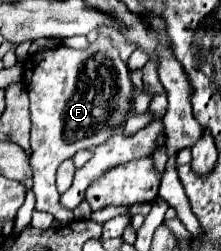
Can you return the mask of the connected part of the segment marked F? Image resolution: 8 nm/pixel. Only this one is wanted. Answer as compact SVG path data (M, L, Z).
M101 34L87 50L73 50L67 46L49 48L39 54L31 54L25 62L25 84L31 100L31 150L33 150L33 192L35 192L35 210L43 210L55 216L61 224L73 220L73 212L59 208L59 192L55 188L55 172L57 166L65 160L75 156L75 152L83 148L93 148L105 144L127 120L133 110L133 96L135 88L129 78L129 70L125 62L119 58L119 52L111 46L111 40Z

